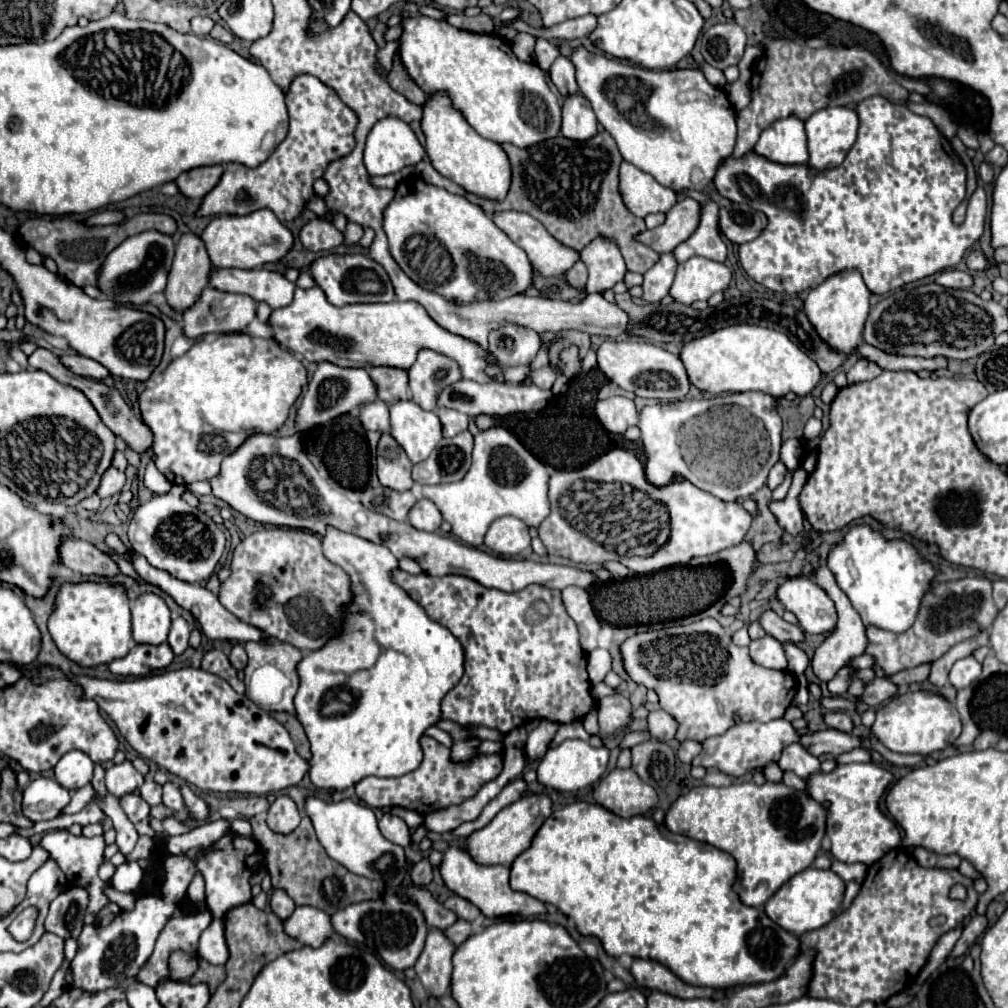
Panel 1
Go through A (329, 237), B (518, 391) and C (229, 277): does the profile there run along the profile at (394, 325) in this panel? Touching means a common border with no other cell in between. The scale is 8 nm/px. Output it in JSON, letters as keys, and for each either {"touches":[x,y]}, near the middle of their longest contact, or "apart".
{"A":"apart","B":{"touches":[476,381]},"C":{"touches":[289,302]}}

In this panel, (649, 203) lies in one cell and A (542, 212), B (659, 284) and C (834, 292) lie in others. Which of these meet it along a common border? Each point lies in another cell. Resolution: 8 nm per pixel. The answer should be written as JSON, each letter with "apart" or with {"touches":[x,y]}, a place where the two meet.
{"A":{"touches":[622,197]},"B":"apart","C":"apart"}

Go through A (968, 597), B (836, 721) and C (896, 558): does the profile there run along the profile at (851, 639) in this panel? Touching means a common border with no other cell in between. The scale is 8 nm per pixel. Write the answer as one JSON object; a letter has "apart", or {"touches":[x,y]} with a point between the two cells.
{"A":{"touches":[867,639]},"B":"apart","C":{"touches":[846,595]}}

